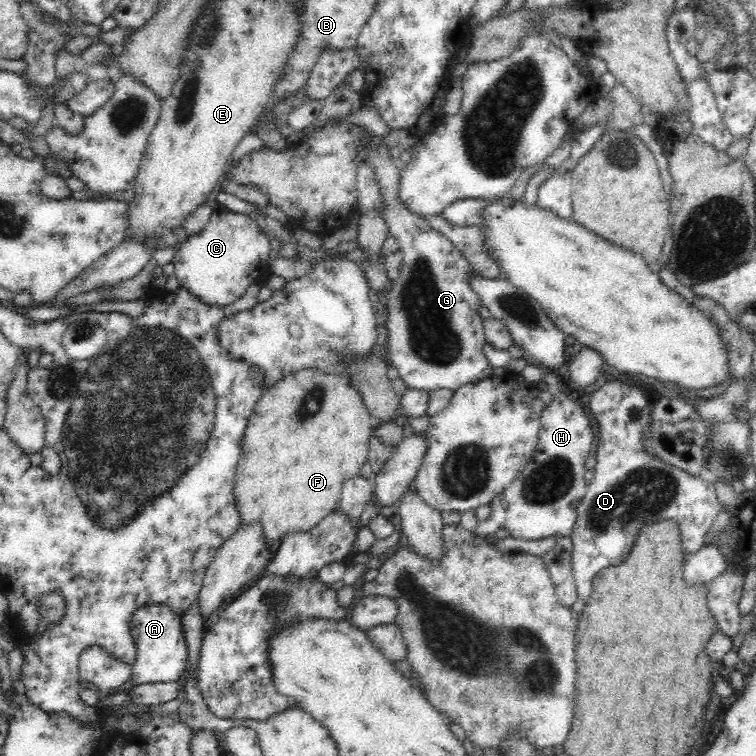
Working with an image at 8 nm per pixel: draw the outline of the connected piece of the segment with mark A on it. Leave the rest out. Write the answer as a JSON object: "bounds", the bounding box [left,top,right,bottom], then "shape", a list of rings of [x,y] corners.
{"bounds":[129,604,189,685],"shape":[[[151,604],[137,608],[129,627],[136,645],[135,661],[129,685],[158,684],[160,682],[183,682],[189,672],[188,651],[182,631],[182,615],[164,604]]]}

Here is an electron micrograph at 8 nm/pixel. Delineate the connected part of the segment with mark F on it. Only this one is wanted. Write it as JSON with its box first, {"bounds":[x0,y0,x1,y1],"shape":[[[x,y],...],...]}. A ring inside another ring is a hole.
{"bounds":[232,368,375,549],"shape":[[[303,368],[293,375],[281,378],[272,388],[265,388],[254,408],[251,418],[248,420],[244,437],[241,441],[241,452],[236,468],[235,486],[232,490],[242,523],[260,523],[262,531],[264,531],[265,542],[271,549],[275,548],[281,542],[287,532],[306,532],[314,528],[328,513],[338,510],[339,498],[344,482],[361,475],[361,468],[367,462],[369,441],[372,439],[374,431],[375,419],[369,414],[368,408],[364,405],[362,395],[342,375],[324,373],[316,368]]]}

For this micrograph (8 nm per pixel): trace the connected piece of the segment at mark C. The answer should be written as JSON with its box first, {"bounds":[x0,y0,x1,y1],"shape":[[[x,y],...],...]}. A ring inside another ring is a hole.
{"bounds":[173,204,271,306],"shape":[[[218,204],[211,215],[211,219],[208,221],[208,224],[198,233],[193,235],[188,235],[187,239],[184,242],[181,242],[175,246],[175,254],[173,256],[173,263],[175,266],[175,275],[180,283],[181,287],[186,288],[188,292],[194,297],[196,300],[207,304],[208,306],[228,306],[228,304],[232,304],[232,302],[236,302],[242,294],[246,292],[246,289],[251,284],[259,284],[262,283],[266,278],[267,274],[269,274],[269,260],[271,259],[268,255],[270,252],[270,243],[268,237],[263,234],[261,231],[258,231],[257,223],[252,220],[250,215],[248,214],[237,214],[232,211],[229,211],[226,207]]]}

